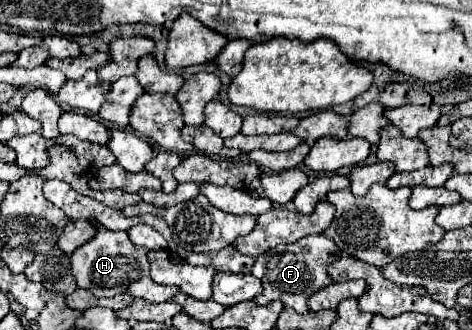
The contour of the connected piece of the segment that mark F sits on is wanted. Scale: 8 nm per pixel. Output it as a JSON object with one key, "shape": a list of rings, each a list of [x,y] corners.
{"shape":[[[323,233],[309,235],[309,237],[299,239],[297,243],[279,245],[279,247],[265,251],[263,255],[257,257],[253,271],[251,271],[263,283],[263,293],[257,295],[255,301],[259,305],[267,305],[269,301],[279,299],[285,307],[291,307],[297,313],[307,313],[309,311],[309,307],[307,307],[309,297],[313,293],[317,293],[321,287],[331,285],[331,279],[327,275],[327,267],[335,259],[339,259],[339,255],[341,255],[339,247],[329,237],[325,237]]]}

